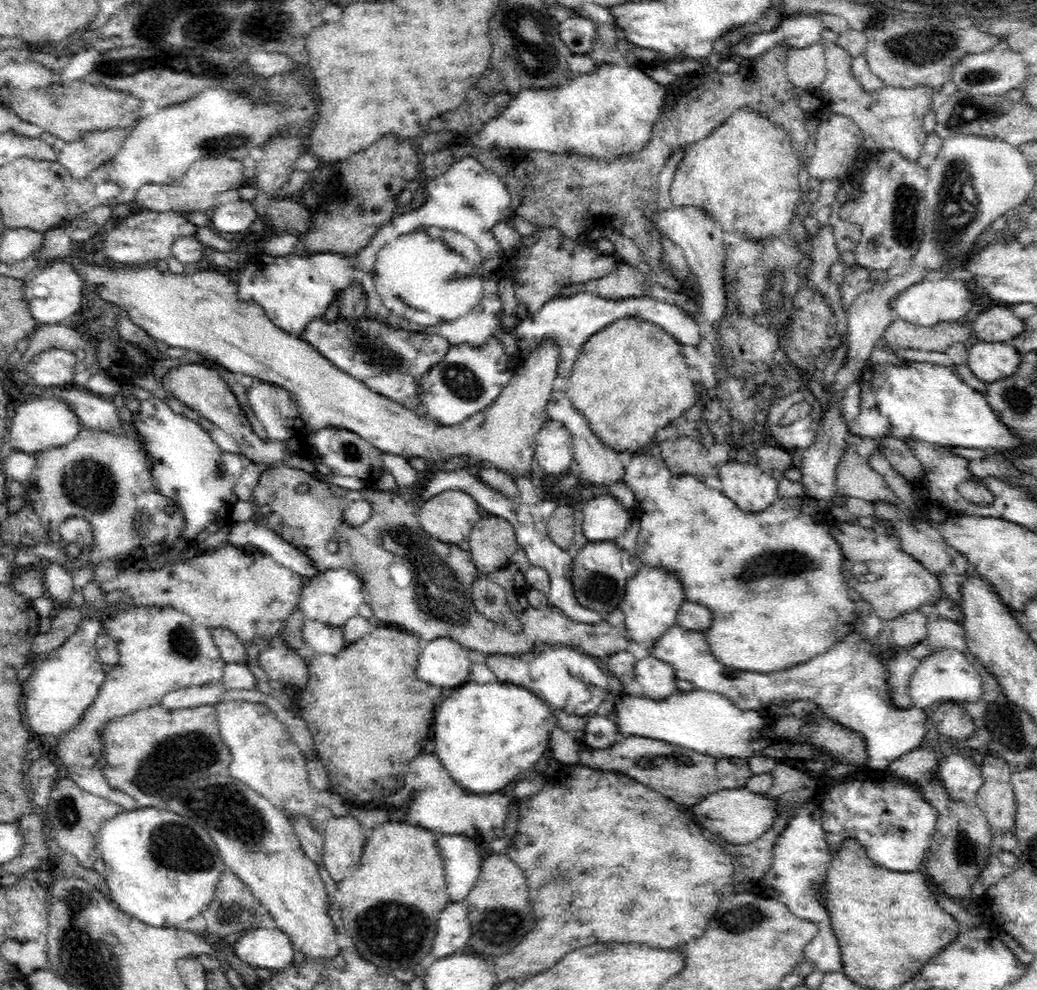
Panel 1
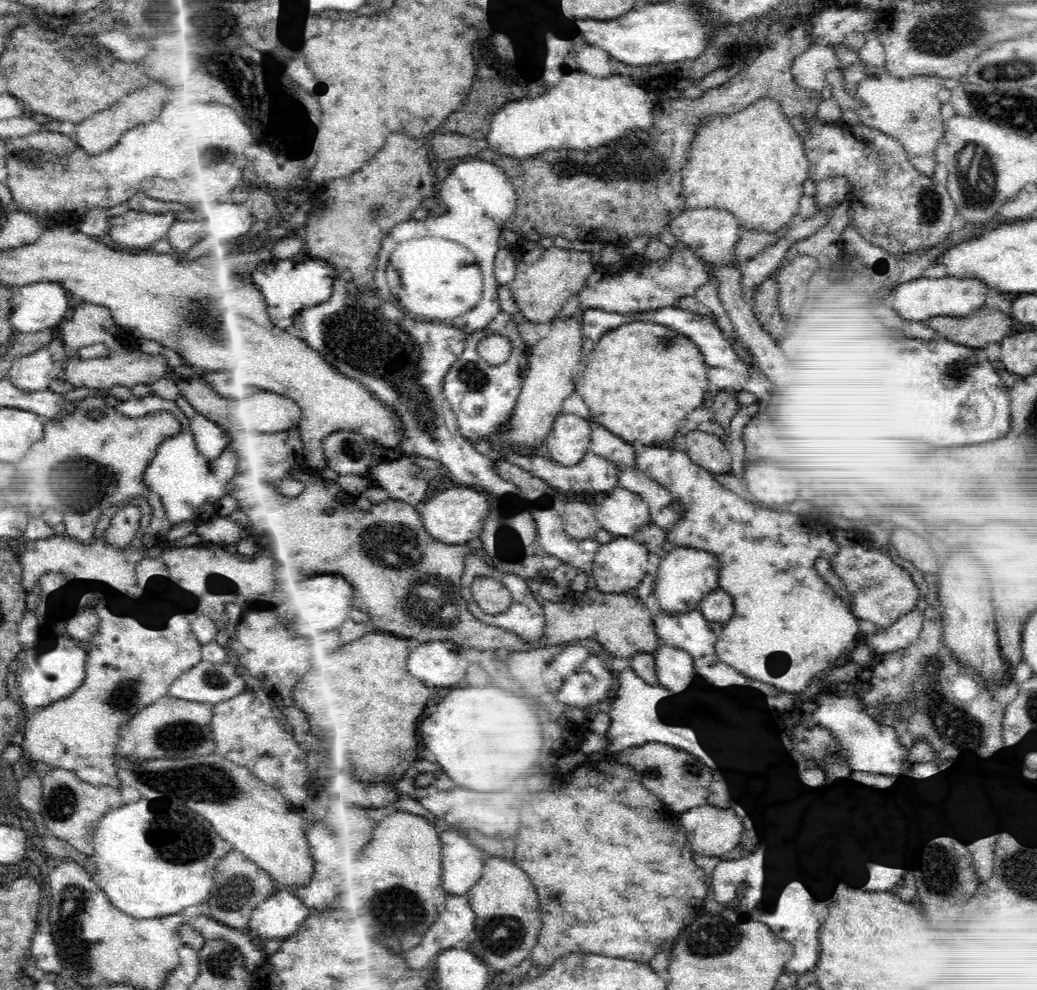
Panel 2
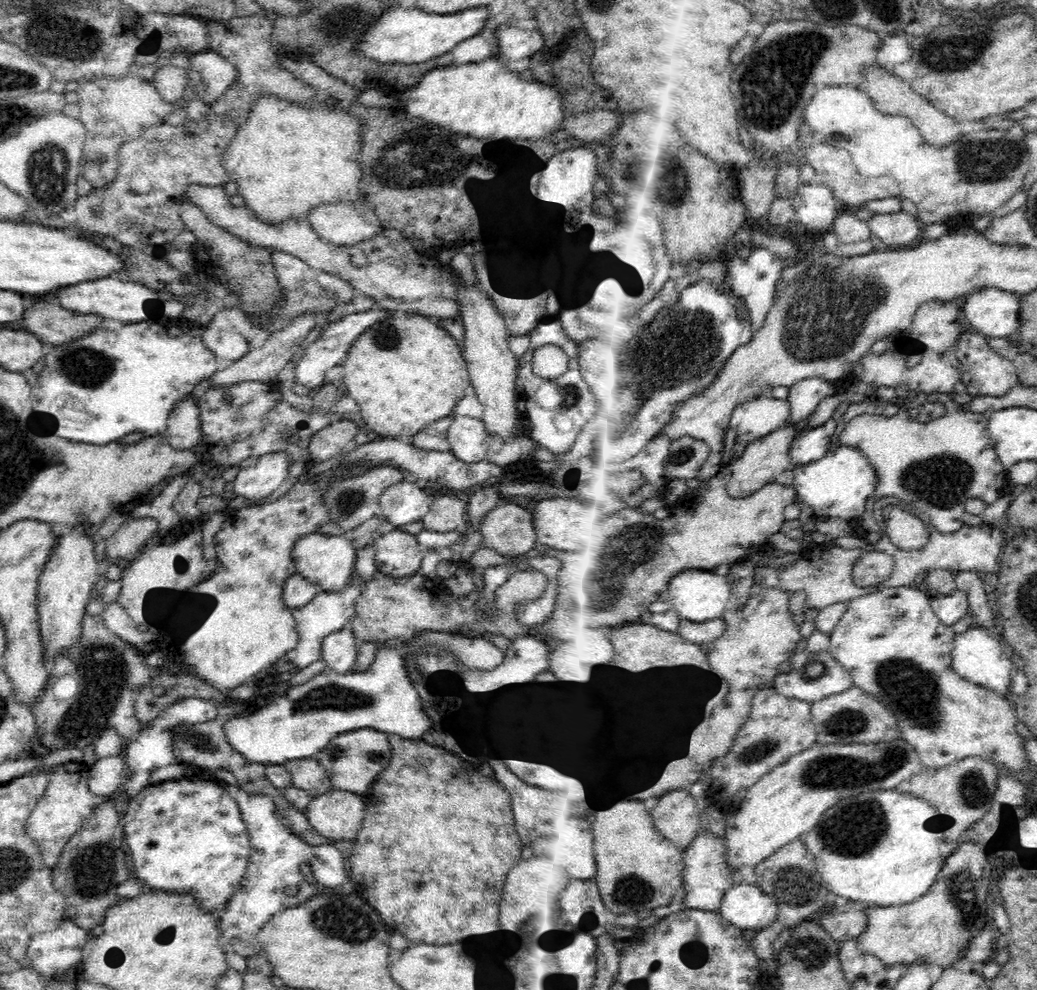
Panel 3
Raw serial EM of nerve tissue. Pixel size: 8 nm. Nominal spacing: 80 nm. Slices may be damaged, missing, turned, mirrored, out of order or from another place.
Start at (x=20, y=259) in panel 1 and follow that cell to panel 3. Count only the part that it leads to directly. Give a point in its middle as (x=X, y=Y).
(x=1012, y=229)

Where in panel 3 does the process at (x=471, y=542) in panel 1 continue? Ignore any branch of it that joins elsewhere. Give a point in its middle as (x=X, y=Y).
(x=508, y=528)

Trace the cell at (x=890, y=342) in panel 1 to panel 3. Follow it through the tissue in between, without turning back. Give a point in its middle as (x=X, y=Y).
(x=50, y=322)

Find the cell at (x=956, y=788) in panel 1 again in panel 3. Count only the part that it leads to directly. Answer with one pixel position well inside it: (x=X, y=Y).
(x=105, y=778)

